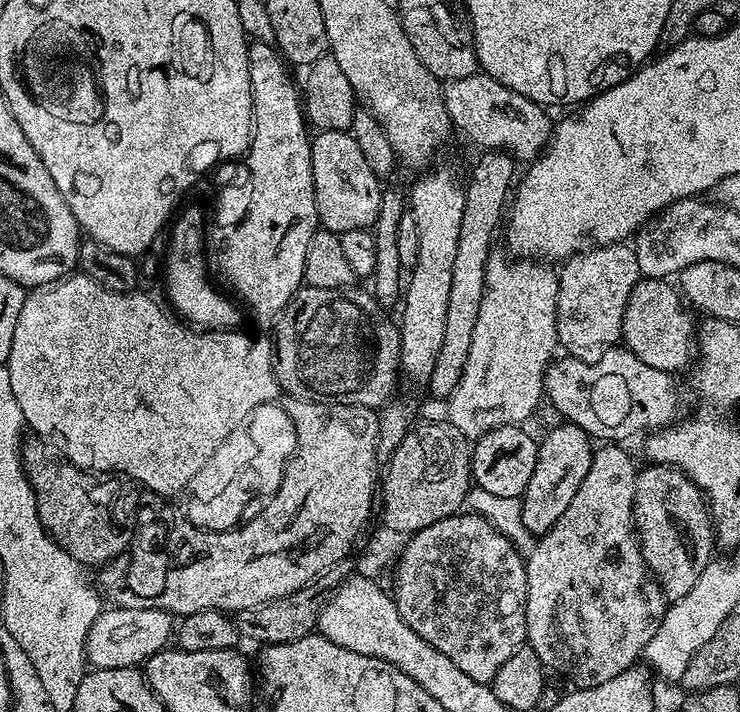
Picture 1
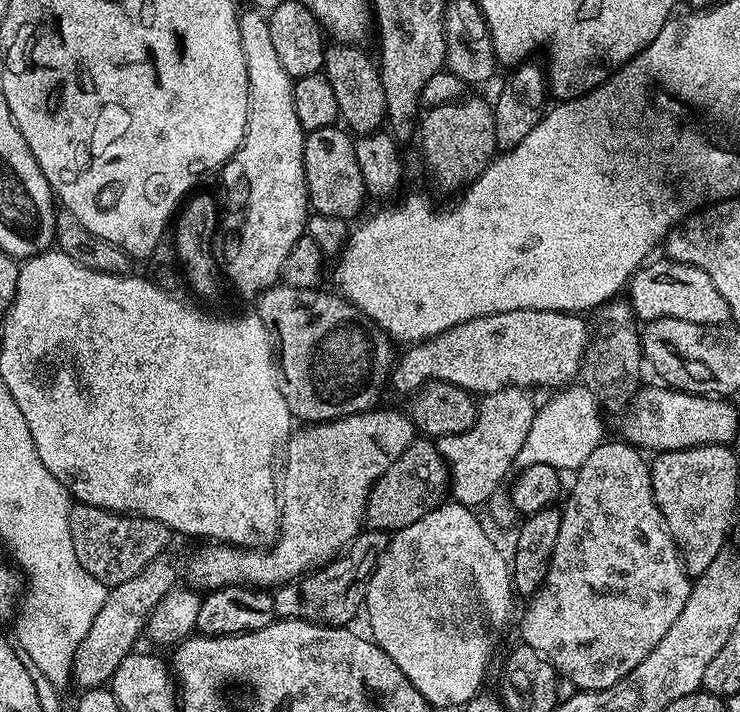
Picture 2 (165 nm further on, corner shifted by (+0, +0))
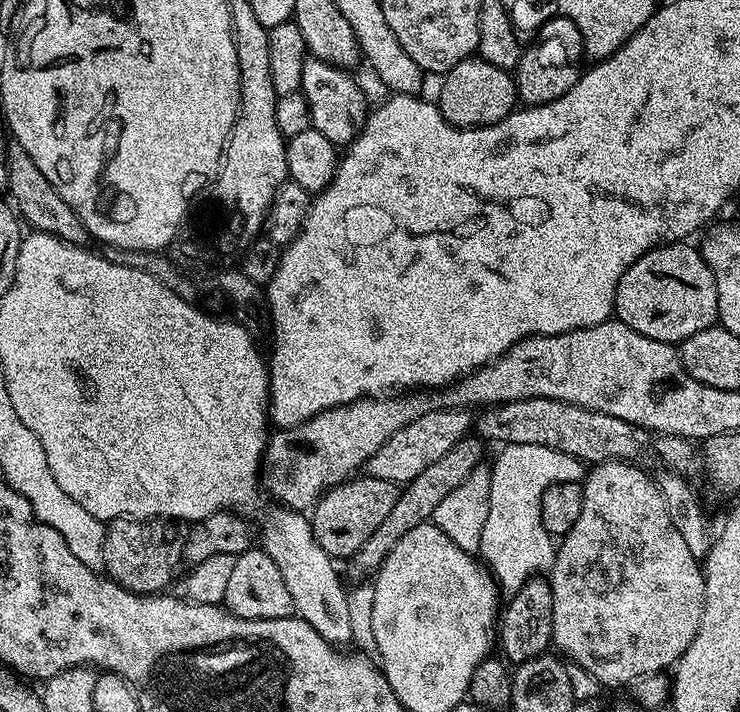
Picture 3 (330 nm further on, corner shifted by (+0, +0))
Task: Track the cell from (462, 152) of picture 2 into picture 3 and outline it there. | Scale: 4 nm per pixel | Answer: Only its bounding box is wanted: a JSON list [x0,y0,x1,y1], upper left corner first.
[438,54,517,128]

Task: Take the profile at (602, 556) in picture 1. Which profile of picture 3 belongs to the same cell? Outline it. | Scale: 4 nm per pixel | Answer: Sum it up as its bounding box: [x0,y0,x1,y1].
[550,460,704,689]

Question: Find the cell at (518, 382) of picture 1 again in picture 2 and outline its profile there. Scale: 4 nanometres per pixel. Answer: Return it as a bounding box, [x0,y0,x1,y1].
[435,386,537,509]

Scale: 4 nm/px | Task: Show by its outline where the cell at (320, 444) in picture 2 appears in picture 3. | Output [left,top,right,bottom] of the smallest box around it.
[367,408,474,486]

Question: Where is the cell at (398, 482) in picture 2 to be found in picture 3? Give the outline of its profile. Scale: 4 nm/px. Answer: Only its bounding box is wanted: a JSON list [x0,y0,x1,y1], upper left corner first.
[310,474,400,558]

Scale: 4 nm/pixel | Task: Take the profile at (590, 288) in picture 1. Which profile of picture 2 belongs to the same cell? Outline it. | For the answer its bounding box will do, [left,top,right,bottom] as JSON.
[582,298,642,409]

